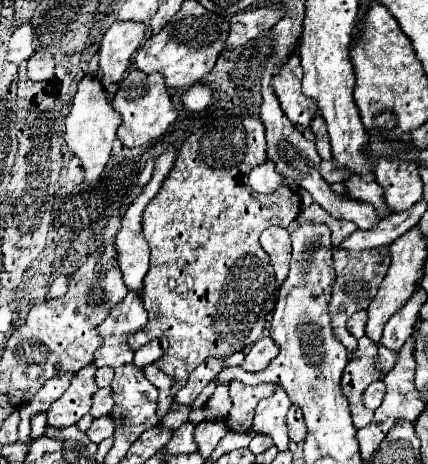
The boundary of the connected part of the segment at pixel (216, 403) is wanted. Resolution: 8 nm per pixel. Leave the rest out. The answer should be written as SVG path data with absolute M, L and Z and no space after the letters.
M217 384L217 390L215 394L207 400L205 404L205 416L211 420L211 418L219 418L219 420L225 420L227 418L227 412L231 408L231 400L229 400L229 394L227 394L227 384Z

